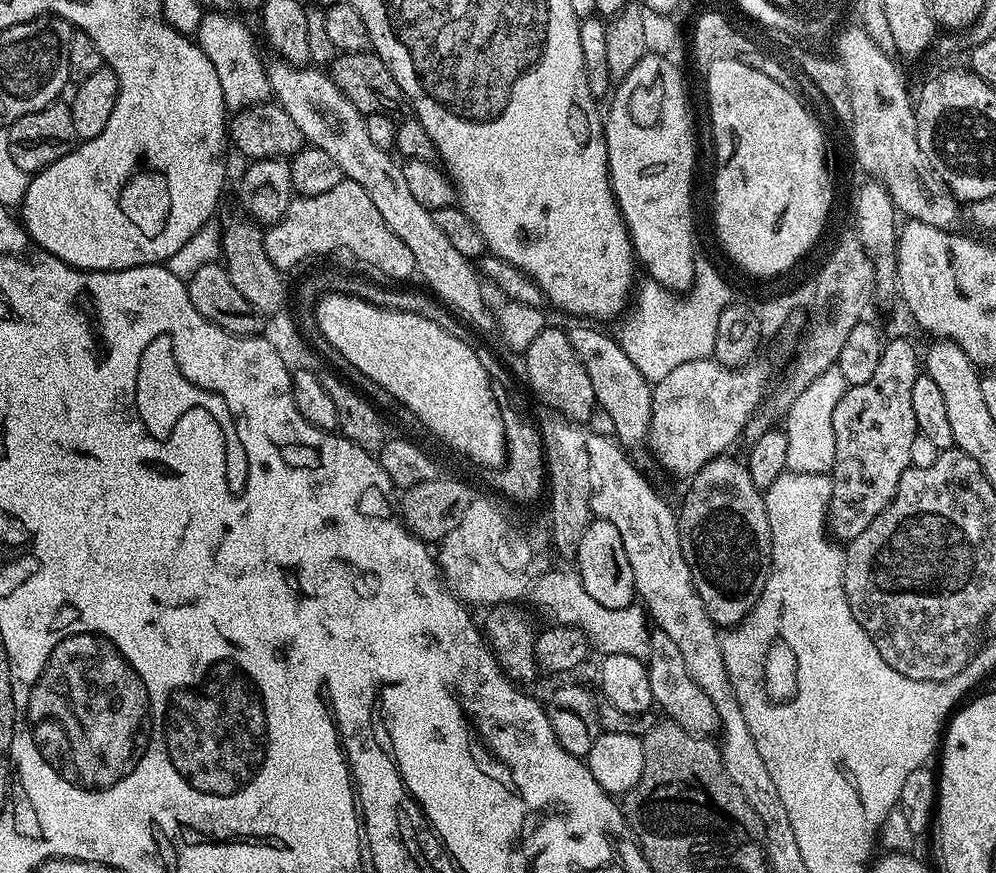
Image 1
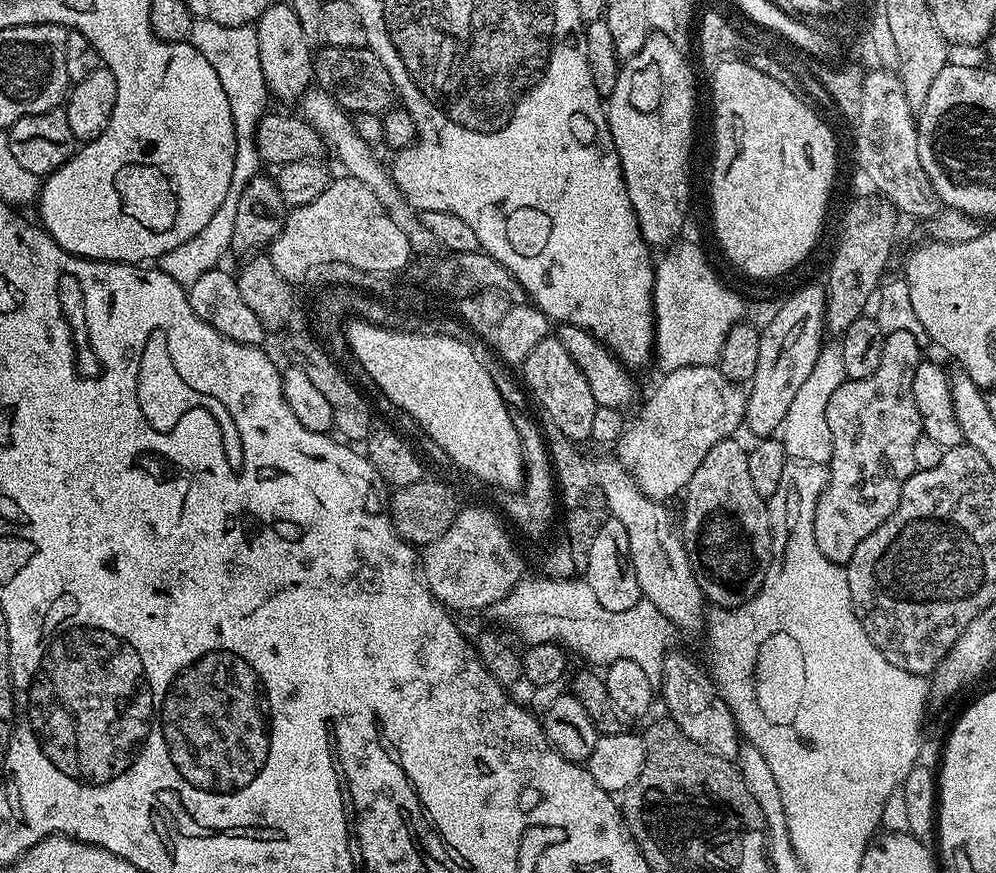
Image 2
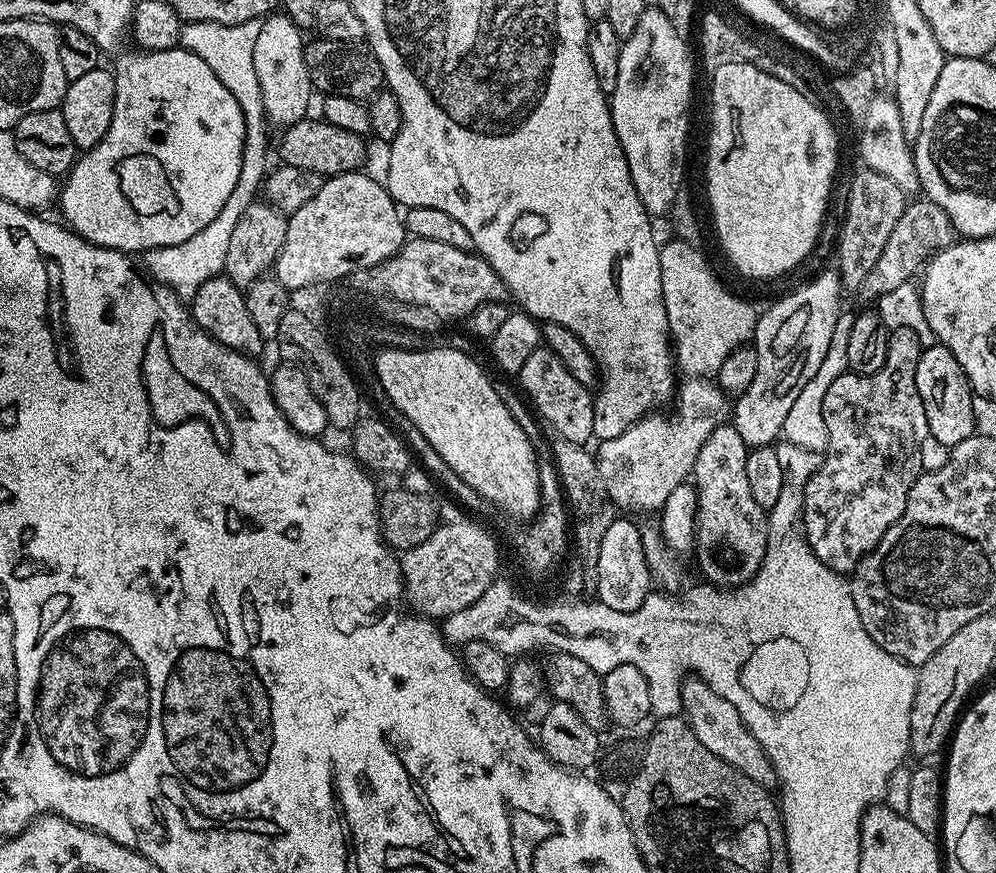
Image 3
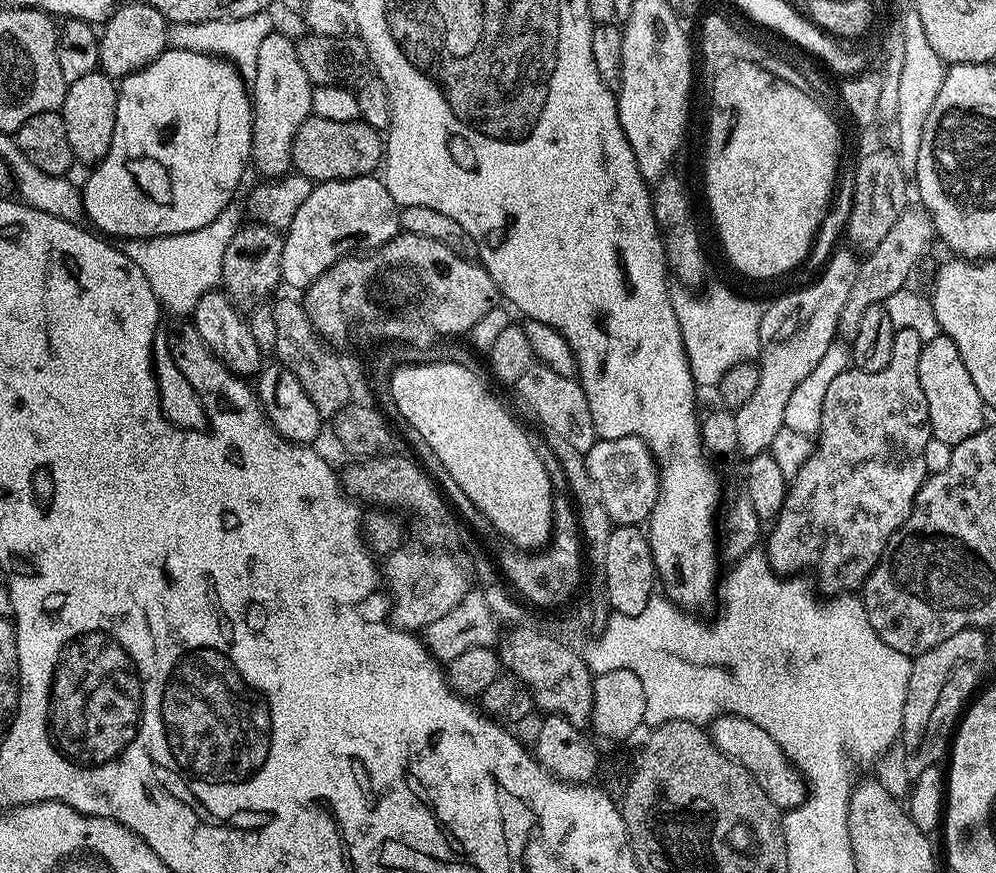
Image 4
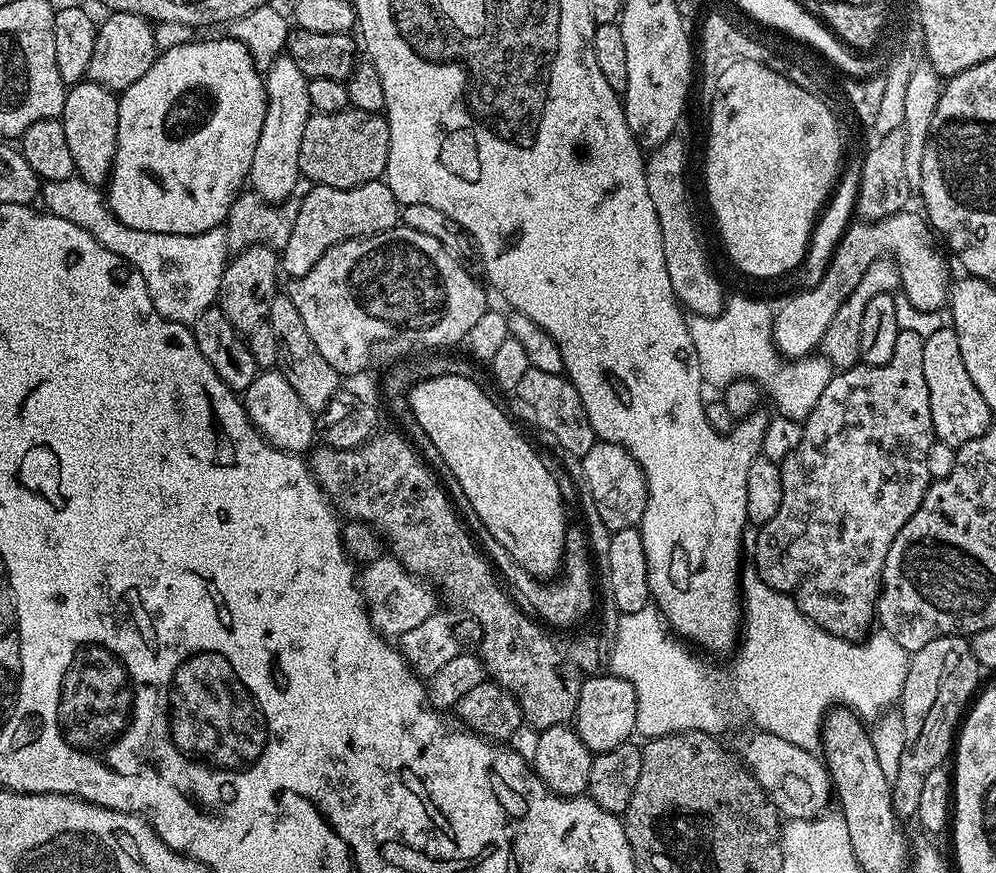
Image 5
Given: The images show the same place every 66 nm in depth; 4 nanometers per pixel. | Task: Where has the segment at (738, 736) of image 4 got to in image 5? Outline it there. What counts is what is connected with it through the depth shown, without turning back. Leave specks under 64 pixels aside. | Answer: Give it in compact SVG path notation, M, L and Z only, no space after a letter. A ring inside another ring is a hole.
M751 731L740 736L738 756L744 767L760 783L769 800L778 802L781 809L788 808L788 820L816 819L829 807L828 799L831 801L834 796L832 781L823 759L794 746L794 742L786 742L786 738L778 738L778 734Z

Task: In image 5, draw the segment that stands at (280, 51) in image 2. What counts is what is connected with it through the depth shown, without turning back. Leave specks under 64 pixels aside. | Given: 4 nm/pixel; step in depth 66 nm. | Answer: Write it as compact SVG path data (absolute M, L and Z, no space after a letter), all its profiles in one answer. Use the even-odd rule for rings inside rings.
M280 54L269 66L264 76L264 92L268 96L266 114L262 130L258 134L258 146L254 146L254 158L248 171L251 191L257 192L263 200L278 204L293 195L296 183L301 183L298 150L302 150L302 133L306 131L306 122L314 114L312 99L308 93L307 76L294 66L287 54Z

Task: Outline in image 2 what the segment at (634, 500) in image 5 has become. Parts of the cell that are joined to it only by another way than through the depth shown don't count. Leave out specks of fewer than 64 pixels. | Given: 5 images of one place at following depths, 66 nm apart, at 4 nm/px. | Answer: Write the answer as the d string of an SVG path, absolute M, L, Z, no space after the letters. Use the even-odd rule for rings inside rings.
M686 366L682 370L674 370L663 377L664 381L652 392L652 397L640 408L640 413L632 420L632 425L621 431L619 440L615 441L615 459L634 478L634 482L650 498L668 502L671 496L679 497L688 487L690 478L694 478L694 470L706 458L707 452L718 442L735 437L736 431L744 424L744 411L748 401L745 389L726 378L719 367Z

